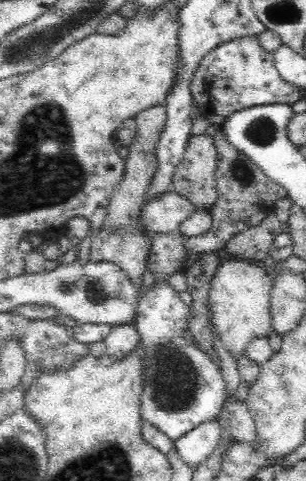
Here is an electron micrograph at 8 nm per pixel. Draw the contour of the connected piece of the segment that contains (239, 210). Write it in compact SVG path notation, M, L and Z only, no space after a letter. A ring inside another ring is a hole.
M221 130L213 137L218 155L216 166L216 189L218 198L210 208L212 227L203 234L189 237L184 245L195 256L211 251L221 251L232 236L261 224L261 221L274 211L273 205L279 198L285 198L285 189L267 178L261 169L245 154L235 151Z

